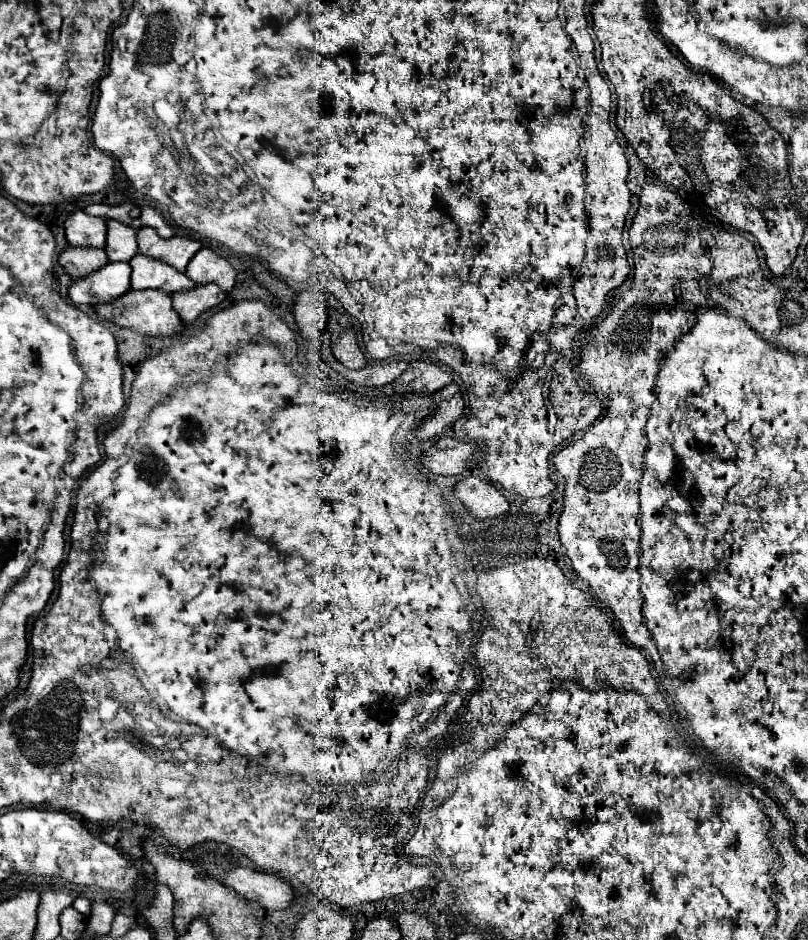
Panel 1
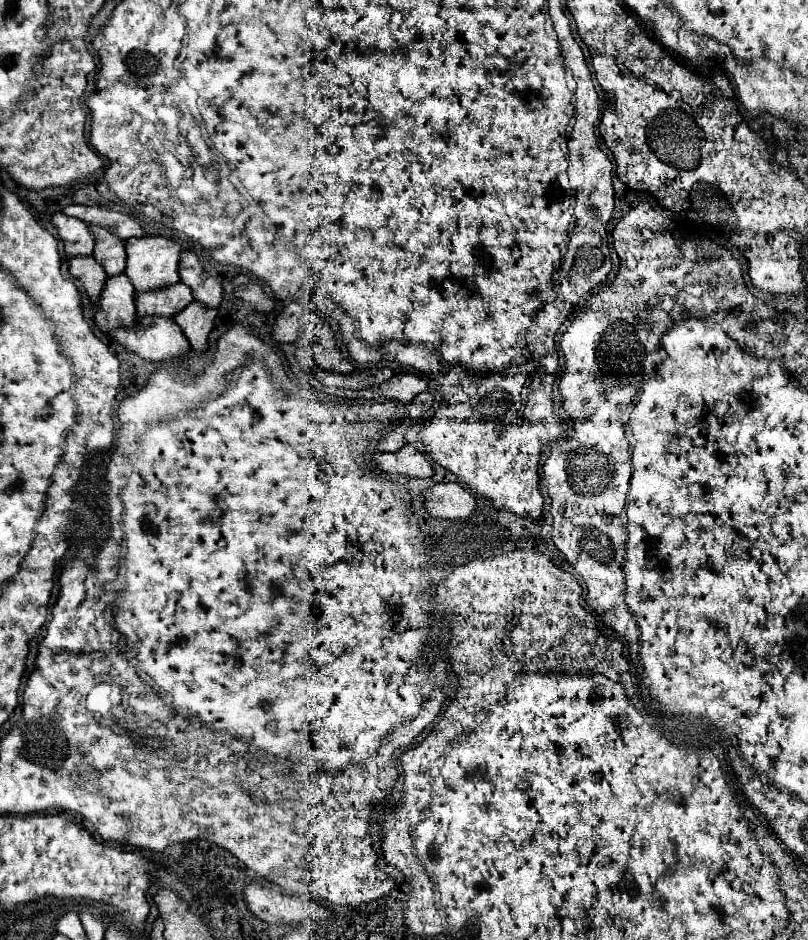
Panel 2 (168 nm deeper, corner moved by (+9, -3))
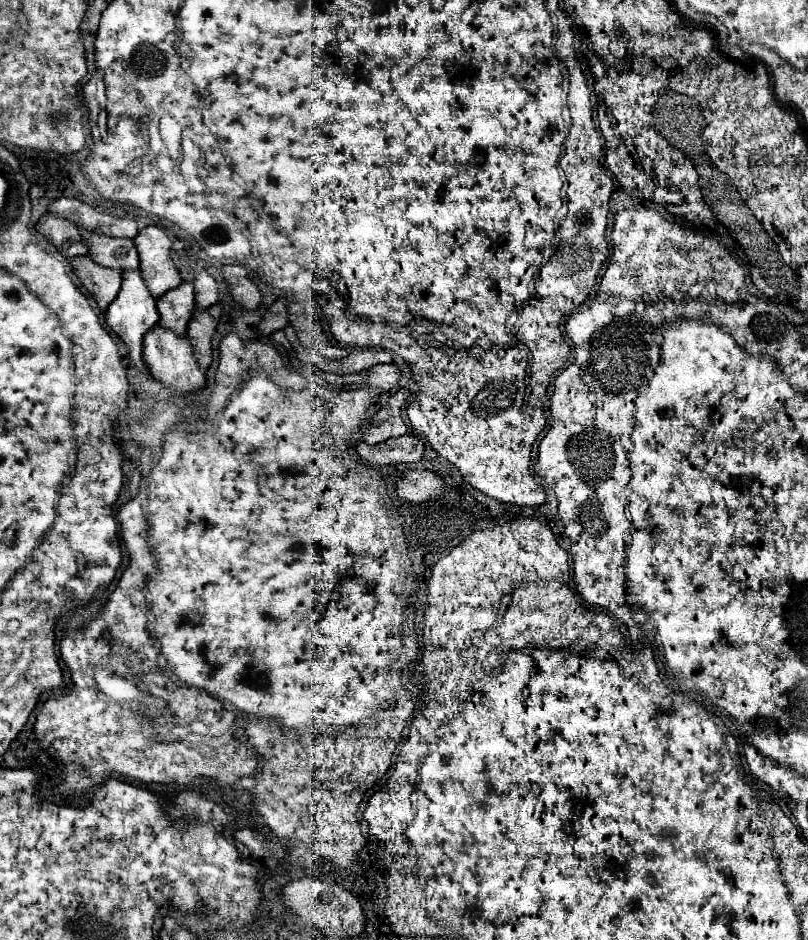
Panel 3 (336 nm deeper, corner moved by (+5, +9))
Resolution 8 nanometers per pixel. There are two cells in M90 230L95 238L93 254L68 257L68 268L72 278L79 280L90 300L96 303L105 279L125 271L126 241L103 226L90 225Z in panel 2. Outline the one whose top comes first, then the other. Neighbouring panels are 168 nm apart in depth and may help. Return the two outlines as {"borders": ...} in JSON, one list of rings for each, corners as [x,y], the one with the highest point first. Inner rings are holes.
{"borders":[[[[90,225],[95,238],[93,256],[103,266],[107,277],[122,274],[125,271],[126,241],[120,240],[113,232],[98,225]]],[[[93,255],[72,256],[68,257],[68,260],[69,274],[73,276],[72,278],[79,280],[90,300],[96,303],[105,279],[108,278],[103,266]]]]}

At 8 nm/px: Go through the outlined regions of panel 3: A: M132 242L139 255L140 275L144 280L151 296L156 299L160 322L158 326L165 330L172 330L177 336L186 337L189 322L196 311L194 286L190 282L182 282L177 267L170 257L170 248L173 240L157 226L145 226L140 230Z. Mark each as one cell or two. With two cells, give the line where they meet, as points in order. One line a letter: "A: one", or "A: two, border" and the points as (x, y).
A: two, border (182, 282), (169, 290), (156, 299)

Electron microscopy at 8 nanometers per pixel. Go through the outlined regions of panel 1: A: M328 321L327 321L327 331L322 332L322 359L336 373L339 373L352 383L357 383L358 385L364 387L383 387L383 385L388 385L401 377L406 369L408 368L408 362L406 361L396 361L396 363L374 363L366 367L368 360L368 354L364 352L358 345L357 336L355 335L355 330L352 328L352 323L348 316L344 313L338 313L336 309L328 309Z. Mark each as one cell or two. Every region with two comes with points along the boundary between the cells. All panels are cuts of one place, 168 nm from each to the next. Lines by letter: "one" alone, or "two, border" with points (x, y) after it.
A: two, border (327, 330), (329, 333), (330, 350), (338, 361), (348, 368), (357, 369), (365, 367)

